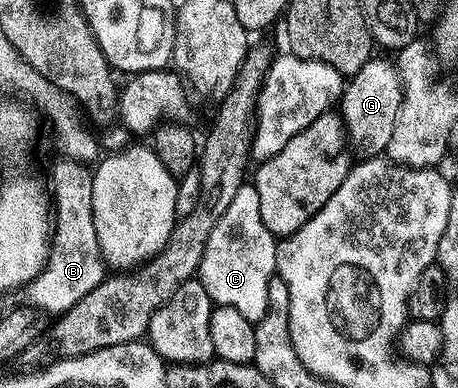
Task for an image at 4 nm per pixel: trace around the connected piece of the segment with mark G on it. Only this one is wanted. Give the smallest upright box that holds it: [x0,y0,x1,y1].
[341,56,403,156]

